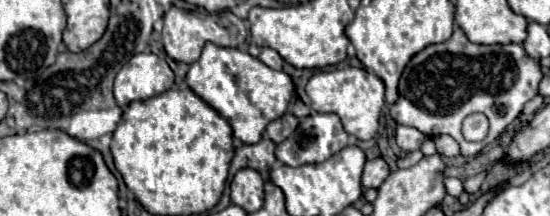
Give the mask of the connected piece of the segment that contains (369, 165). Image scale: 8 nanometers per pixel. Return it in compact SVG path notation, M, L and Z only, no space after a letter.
M382 157L378 159L372 159L372 161L366 161L364 165L364 173L362 173L362 185L364 187L372 187L372 189L378 189L384 179L388 177L388 165Z

